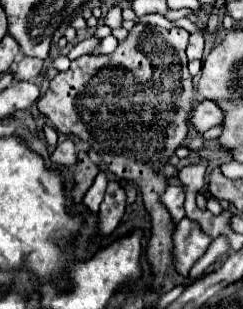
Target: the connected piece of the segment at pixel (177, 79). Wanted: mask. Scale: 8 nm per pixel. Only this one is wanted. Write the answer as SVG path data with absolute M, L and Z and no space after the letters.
M135 24L133 32L125 40L119 42L115 52L109 56L81 56L75 62L71 62L71 68L67 72L59 72L51 82L45 96L37 100L37 108L43 116L51 120L55 130L77 136L79 140L87 142L87 146L97 152L97 156L103 160L103 164L117 176L133 180L141 186L145 208L151 214L151 238L147 244L147 262L151 270L165 268L167 272L173 270L171 262L171 234L175 230L175 224L171 224L171 218L163 204L159 202L161 192L167 188L167 182L159 174L161 168L169 162L173 152L179 148L179 144L185 140L189 132L189 114L193 106L193 82L187 70L186 49L189 32L185 29L174 27L171 30L159 30L159 32L141 32L145 30L145 24Z

